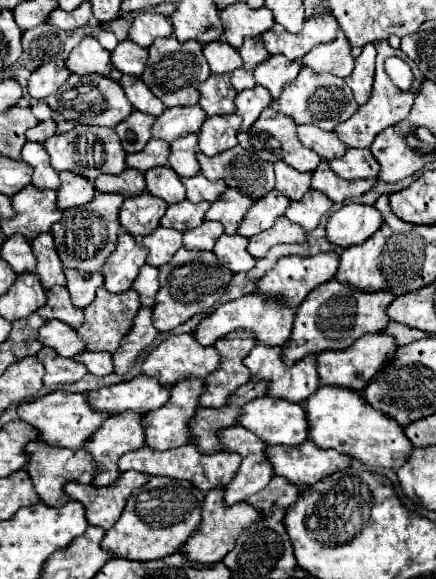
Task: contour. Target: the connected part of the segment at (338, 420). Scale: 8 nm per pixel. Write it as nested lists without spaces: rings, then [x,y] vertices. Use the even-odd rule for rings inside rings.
[[[321,385],[321,389],[307,397],[303,409],[307,413],[309,425],[307,439],[313,441],[319,449],[335,449],[343,455],[349,455],[351,459],[361,461],[363,465],[385,467],[393,471],[397,471],[413,451],[413,445],[405,437],[403,429],[395,421],[367,405],[367,401],[363,401],[357,391]]]

